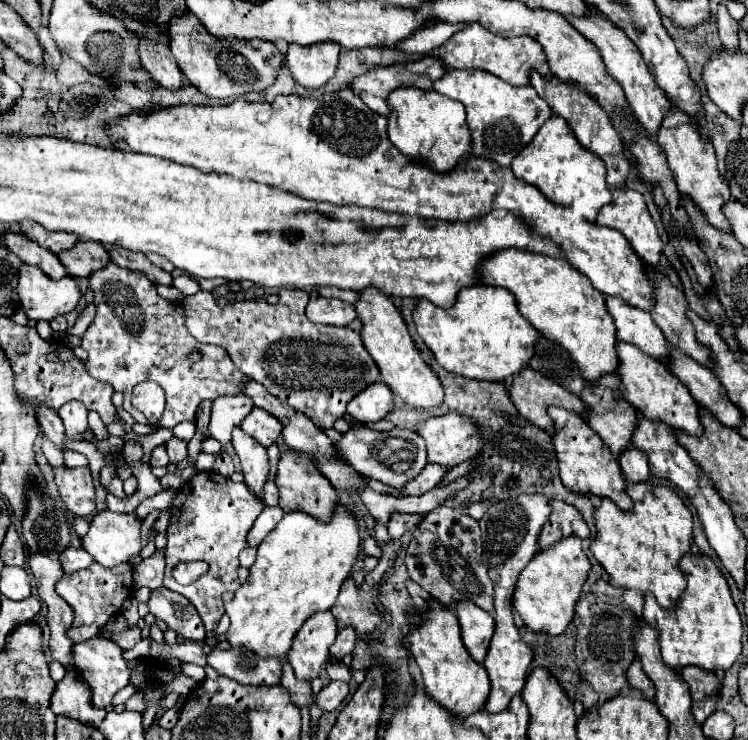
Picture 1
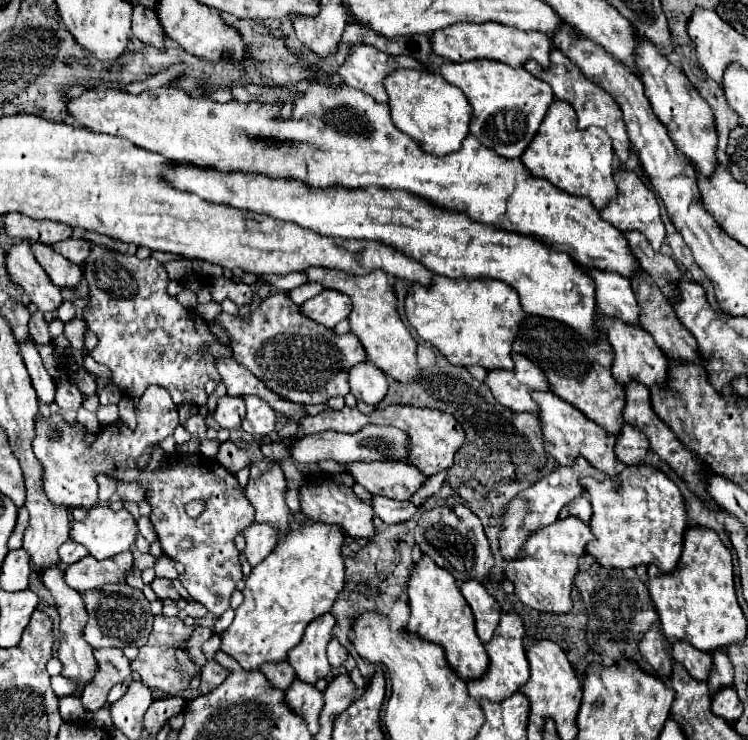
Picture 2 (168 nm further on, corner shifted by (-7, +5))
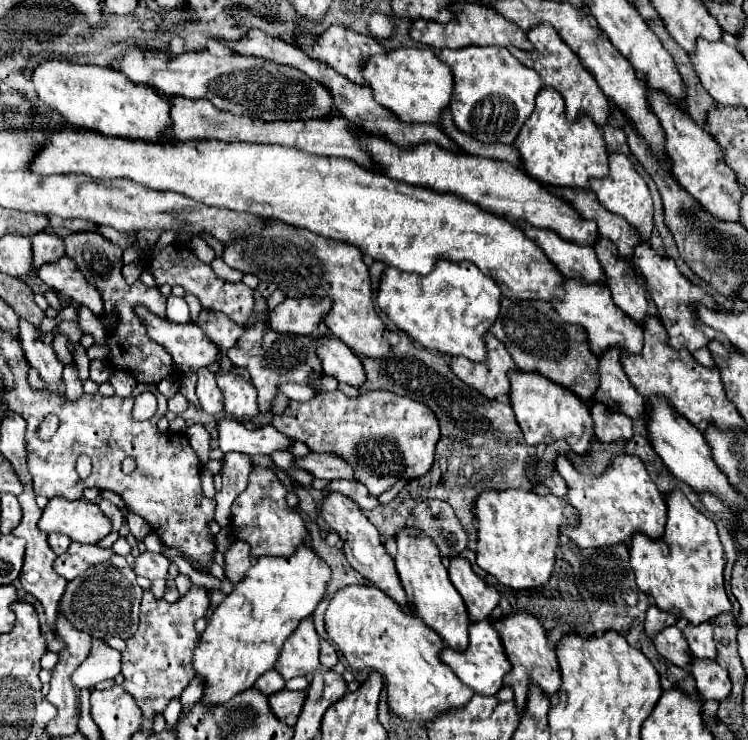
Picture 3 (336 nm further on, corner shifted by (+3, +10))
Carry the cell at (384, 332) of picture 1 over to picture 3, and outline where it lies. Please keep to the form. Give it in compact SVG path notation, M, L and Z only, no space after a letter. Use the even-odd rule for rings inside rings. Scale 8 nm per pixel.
M270 225L258 237L248 241L238 241L236 245L224 247L224 263L242 273L252 273L262 281L274 283L288 297L300 295L324 295L334 299L330 313L324 317L328 329L346 343L360 359L374 357L382 359L390 355L392 345L386 339L386 327L374 309L372 301L372 281L370 271L362 261L360 249L344 245L340 241L330 241L316 233L304 229L292 229L290 225Z

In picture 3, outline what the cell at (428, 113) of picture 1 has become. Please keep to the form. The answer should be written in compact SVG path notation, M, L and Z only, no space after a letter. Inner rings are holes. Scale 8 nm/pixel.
M400 47L392 53L374 55L364 65L364 79L372 87L374 99L400 121L442 125L442 113L452 97L454 81L450 69L430 49Z

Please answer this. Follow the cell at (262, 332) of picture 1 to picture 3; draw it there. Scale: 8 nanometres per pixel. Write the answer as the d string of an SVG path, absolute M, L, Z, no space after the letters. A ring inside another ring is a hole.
M256 319L254 325L246 325L242 337L228 351L228 357L234 365L248 369L254 387L258 389L258 405L262 413L272 411L272 403L280 393L282 383L300 383L308 385L310 375L322 375L320 357L316 353L316 337L288 337L270 329L264 319Z

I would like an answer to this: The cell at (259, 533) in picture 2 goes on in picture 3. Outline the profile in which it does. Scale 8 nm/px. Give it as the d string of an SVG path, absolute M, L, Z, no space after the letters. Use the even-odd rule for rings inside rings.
M236 539L232 547L226 551L226 577L232 583L238 583L250 565L252 565L252 559L250 559L248 543Z

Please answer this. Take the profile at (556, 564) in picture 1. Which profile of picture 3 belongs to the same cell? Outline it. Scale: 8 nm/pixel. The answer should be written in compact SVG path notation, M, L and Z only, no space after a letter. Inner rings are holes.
M510 489L510 491L488 491L482 493L474 505L476 511L476 527L478 527L478 565L486 569L490 575L494 575L502 585L514 589L514 591L528 591L538 589L550 581L556 549L558 549L558 537L562 525L578 525L578 513L572 509L572 505L566 499L552 497L552 495L536 495L526 493L524 489Z

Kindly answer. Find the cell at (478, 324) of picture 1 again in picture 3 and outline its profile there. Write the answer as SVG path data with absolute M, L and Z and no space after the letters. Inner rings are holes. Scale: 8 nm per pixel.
M438 261L436 269L424 277L420 277L416 273L404 273L400 269L388 267L386 273L382 275L382 283L380 283L380 291L378 291L380 309L402 331L406 331L418 345L422 345L424 349L438 351L442 355L452 355L452 357L462 355L462 357L468 357L472 361L484 361L484 357L486 357L484 333L488 333L492 329L492 325L498 317L500 299L502 299L502 293L494 285L494 281L488 275L480 273L480 269L476 269L476 265L472 265L470 261L460 261L460 263Z

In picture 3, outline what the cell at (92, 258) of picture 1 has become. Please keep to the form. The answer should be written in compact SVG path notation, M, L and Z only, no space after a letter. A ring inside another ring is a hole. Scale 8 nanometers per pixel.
M38 233L32 237L32 251L34 251L34 271L40 269L40 265L56 261L64 257L64 241L56 233Z

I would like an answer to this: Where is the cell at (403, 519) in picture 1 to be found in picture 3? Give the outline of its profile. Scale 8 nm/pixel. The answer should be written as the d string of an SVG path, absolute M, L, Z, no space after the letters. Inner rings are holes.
M330 481L330 485L324 489L324 495L330 491L340 491L346 497L350 497L352 501L356 501L360 505L360 509L374 509L378 507L378 497L372 497L368 493L368 489L364 489L364 485L360 485L360 481Z

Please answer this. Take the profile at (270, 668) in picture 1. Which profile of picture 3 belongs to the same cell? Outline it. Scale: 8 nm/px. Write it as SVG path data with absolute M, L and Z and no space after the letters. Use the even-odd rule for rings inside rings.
M270 669L268 673L264 673L264 675L256 681L254 687L260 689L264 695L272 695L272 693L284 689L284 685L286 685L284 677L280 677L280 673L278 673L276 669Z

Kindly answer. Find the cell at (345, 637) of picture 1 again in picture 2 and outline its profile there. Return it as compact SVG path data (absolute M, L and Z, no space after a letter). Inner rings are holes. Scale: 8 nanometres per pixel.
M332 638L330 644L328 644L328 662L330 662L334 668L338 668L338 666L342 666L342 664L346 662L346 656L348 656L346 648L344 648L336 638Z

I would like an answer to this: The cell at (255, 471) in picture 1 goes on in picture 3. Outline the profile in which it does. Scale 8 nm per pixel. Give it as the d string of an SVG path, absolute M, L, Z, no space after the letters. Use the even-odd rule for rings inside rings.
M254 465L248 479L248 487L232 503L232 533L234 537L250 543L254 557L292 555L294 549L304 543L304 521L296 509L290 509L286 505L286 493L288 489L282 485L282 481L274 475L272 469Z

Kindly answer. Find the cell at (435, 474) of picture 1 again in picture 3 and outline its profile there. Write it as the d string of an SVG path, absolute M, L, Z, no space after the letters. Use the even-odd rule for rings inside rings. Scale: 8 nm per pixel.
M308 453L306 457L296 459L296 465L310 471L318 479L334 481L334 479L356 479L352 477L352 469L340 461L340 457L332 457L332 453Z

